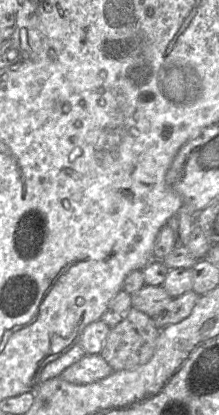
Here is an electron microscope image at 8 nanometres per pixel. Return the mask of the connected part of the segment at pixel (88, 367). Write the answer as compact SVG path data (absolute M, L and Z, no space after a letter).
M86 354L63 370L59 377L72 384L85 385L104 379L112 372L113 369L100 354Z

